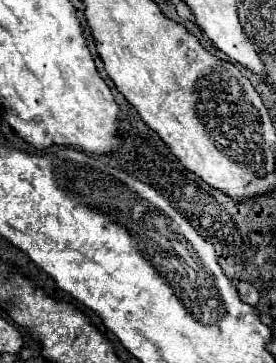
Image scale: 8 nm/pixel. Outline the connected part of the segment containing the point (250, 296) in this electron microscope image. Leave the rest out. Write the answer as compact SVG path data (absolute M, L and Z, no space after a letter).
M239 283L237 285L237 291L239 291L239 297L245 301L245 303L249 303L249 305L257 305L257 301L259 301L259 291L251 285L251 283Z

